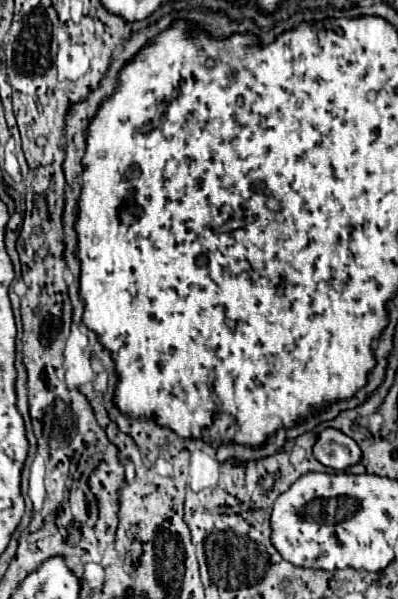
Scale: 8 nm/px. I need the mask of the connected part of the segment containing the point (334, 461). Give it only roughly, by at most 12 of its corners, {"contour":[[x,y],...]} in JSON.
{"contour":[[327,427],[313,445],[325,467],[343,471],[361,459],[359,445]]}

